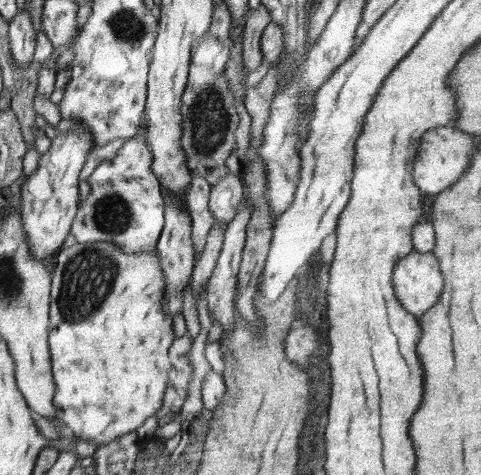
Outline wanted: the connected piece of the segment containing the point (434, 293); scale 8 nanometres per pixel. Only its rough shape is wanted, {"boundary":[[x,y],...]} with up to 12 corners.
{"boundary":[[434,254],[396,261],[396,298],[418,318],[440,299]]}

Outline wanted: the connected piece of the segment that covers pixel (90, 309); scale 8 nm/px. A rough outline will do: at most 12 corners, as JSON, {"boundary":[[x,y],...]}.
{"boundary":[[158,250],[56,254],[57,418],[97,447],[163,406]]}

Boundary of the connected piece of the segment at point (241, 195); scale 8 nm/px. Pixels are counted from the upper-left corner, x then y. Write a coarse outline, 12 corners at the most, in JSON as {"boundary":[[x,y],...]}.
{"boundary":[[228,172],[211,187],[209,207],[226,228],[246,199],[241,176]]}

